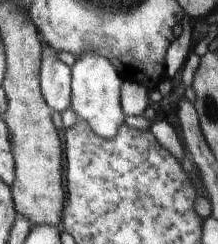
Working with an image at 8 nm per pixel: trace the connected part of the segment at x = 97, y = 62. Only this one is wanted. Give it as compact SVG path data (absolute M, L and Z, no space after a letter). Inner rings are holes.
M91 52L79 56L70 70L73 75L71 108L79 119L83 118L90 124L90 128L95 134L101 138L113 140L118 136L119 129L122 128L125 120L120 97L123 80L118 74L117 68L101 54Z

